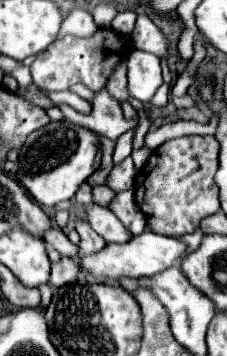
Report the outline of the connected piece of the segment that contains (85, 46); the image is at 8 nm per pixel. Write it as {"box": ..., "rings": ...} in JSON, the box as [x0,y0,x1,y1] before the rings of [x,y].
{"box":[31,30,127,92],"rings":[[[99,30],[91,38],[65,36],[59,42],[51,44],[51,48],[47,48],[47,52],[41,52],[39,56],[35,56],[35,60],[31,64],[31,76],[33,76],[33,82],[45,92],[67,90],[69,86],[73,86],[77,82],[81,82],[87,88],[91,88],[93,92],[97,92],[105,86],[107,76],[113,72],[115,64],[121,58],[125,58],[125,54],[127,54],[127,48],[125,48],[121,36],[117,36],[113,30]]]}

